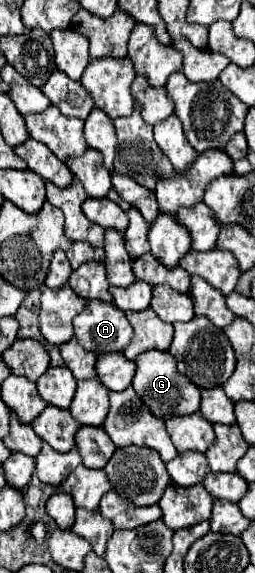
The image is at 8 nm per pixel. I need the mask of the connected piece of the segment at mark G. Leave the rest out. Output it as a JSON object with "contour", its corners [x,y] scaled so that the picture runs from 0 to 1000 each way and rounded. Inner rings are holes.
{"contour":[[[596,609],[580,616],[557,616],[533,627],[533,637],[541,637],[541,644],[533,644],[518,675],[604,728],[659,735],[667,728],[753,724],[784,714],[784,679],[690,644],[690,627],[659,613],[604,613]]]}

